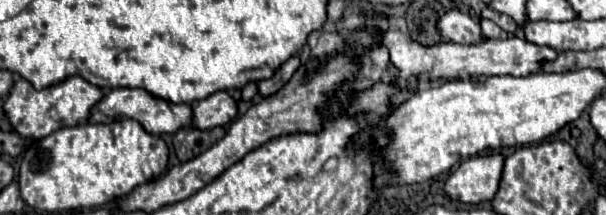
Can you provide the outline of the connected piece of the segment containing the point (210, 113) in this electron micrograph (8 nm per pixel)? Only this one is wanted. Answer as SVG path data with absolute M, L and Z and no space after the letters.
M219 90L205 100L193 104L193 126L199 130L209 130L215 126L229 126L237 116L237 102L235 98Z

